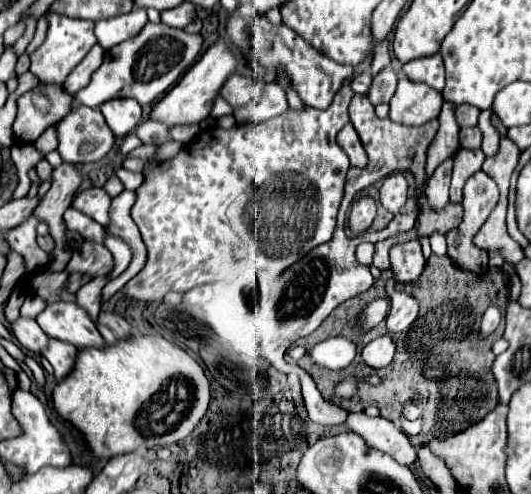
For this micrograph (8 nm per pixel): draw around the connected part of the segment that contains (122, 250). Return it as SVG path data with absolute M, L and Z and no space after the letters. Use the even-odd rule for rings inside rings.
M109 233L105 237L105 247L113 253L113 273L109 275L109 281L111 281L111 279L119 277L127 269L127 265L131 263L133 253L131 253L129 245L125 245L125 241L121 241L119 237L113 237Z

